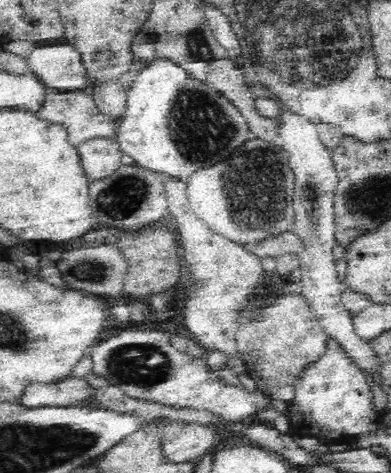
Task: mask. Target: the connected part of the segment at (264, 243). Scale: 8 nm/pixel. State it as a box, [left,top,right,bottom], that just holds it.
[239,231,301,259]

